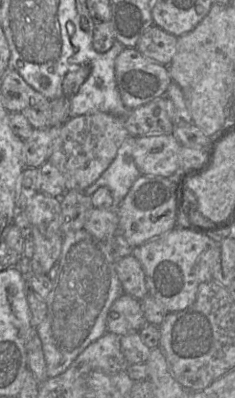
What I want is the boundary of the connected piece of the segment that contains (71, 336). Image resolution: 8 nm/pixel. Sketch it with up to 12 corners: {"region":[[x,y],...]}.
{"region":[[64,234],[36,327],[48,378],[107,333],[124,294],[107,241]]}

